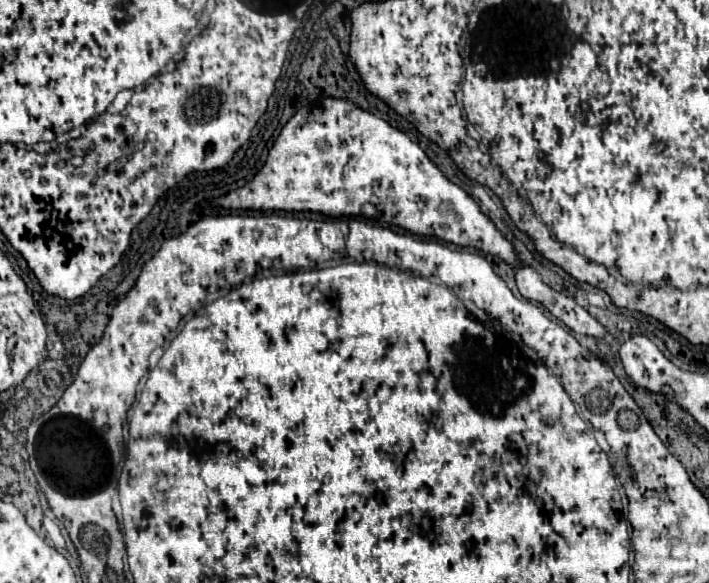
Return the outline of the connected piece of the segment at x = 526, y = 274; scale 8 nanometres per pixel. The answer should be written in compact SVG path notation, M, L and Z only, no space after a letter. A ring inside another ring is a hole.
M521 266L515 274L515 280L517 280L517 288L519 288L521 296L525 296L527 300L543 304L543 300L555 298L555 290L551 290L547 284L543 284L539 274L529 266Z

